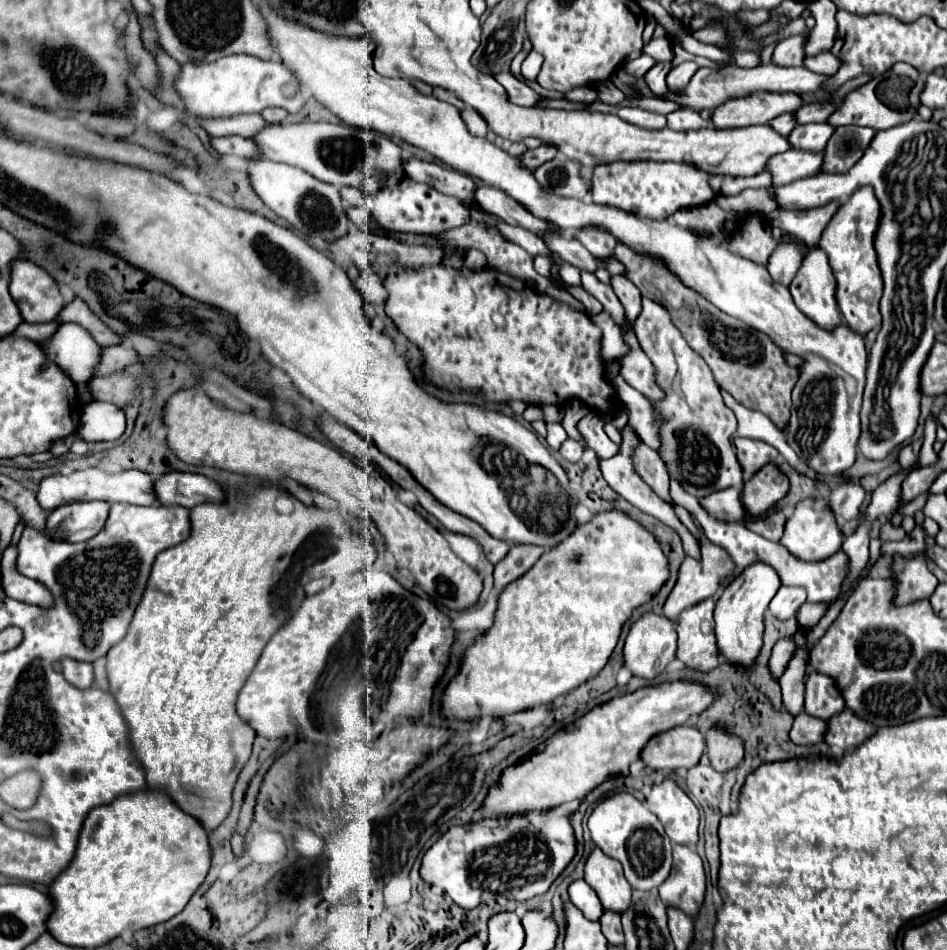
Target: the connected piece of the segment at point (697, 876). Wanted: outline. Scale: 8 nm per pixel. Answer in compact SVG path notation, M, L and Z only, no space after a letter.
M673 846L673 868L665 884L659 886L659 898L667 908L679 908L691 920L697 918L705 898L705 872L703 872L703 862L695 850L685 846Z

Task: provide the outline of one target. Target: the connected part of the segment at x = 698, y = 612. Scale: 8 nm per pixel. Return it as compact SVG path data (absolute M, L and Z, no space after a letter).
M707 598L679 616L677 658L689 670L709 672L719 666L713 610L715 600Z

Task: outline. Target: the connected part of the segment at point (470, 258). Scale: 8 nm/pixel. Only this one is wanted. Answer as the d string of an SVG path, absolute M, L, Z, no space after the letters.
M469 248L465 252L465 266L471 268L471 270L481 270L485 268L485 254L475 250L475 248Z

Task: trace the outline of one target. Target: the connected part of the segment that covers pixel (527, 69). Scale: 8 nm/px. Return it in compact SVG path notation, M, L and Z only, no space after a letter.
M531 50L529 56L525 58L523 66L521 66L521 74L523 74L525 78L529 78L529 80L535 80L537 74L539 74L539 70L541 70L541 64L543 64L543 56L541 56L539 52Z

